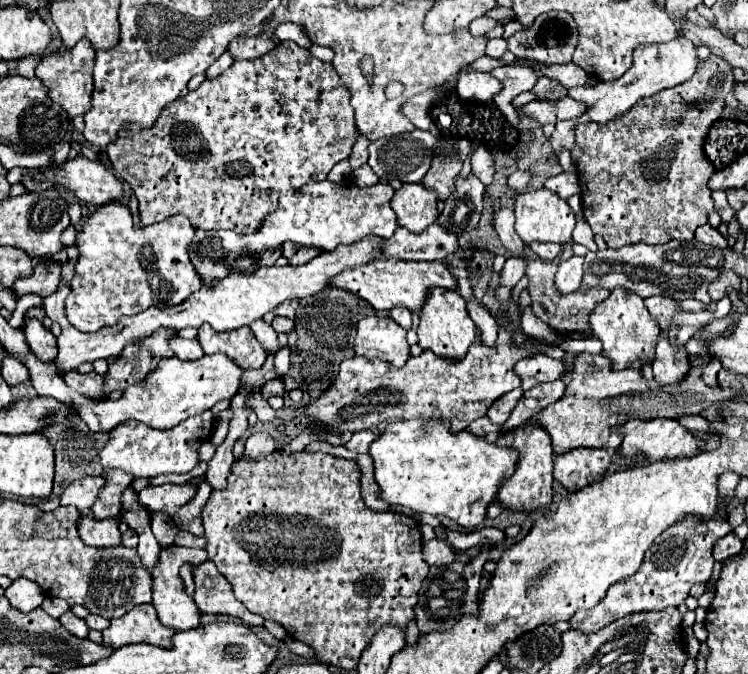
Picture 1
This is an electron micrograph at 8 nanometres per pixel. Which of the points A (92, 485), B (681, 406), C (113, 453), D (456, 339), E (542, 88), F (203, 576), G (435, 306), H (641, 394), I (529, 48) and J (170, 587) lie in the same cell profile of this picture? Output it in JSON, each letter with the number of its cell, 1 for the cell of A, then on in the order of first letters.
{"A":1,"B":2,"C":3,"D":4,"E":5,"F":6,"G":4,"H":2,"I":7,"J":8}

